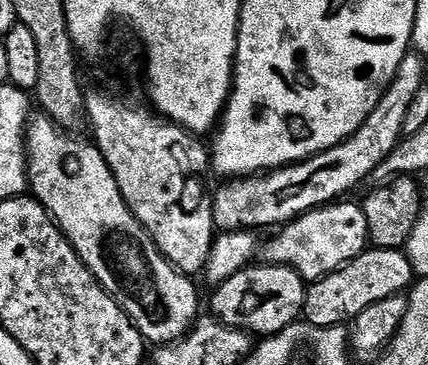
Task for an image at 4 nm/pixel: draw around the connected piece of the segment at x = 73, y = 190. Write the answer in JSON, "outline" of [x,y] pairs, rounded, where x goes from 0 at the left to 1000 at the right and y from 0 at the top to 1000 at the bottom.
{"outline":[[[105,315],[91,321],[63,356],[65,515],[75,537],[121,586],[154,649],[196,707],[199,726],[215,740],[217,759],[273,819],[276,836],[311,877],[341,937],[369,951],[418,934],[451,901],[465,868],[460,792],[442,773],[449,767],[367,685],[367,671],[348,652],[348,638],[297,567],[269,501],[269,479],[224,395],[215,384],[187,386],[180,378],[187,373],[145,353]]]}

